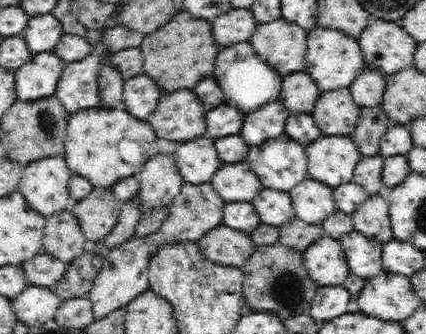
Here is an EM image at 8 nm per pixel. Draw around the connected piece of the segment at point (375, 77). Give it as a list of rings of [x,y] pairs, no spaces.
[[[362,72],[363,74],[357,76],[355,82],[348,86],[351,91],[351,97],[353,97],[353,101],[358,107],[373,108],[373,106],[379,106],[386,82],[379,72]]]

